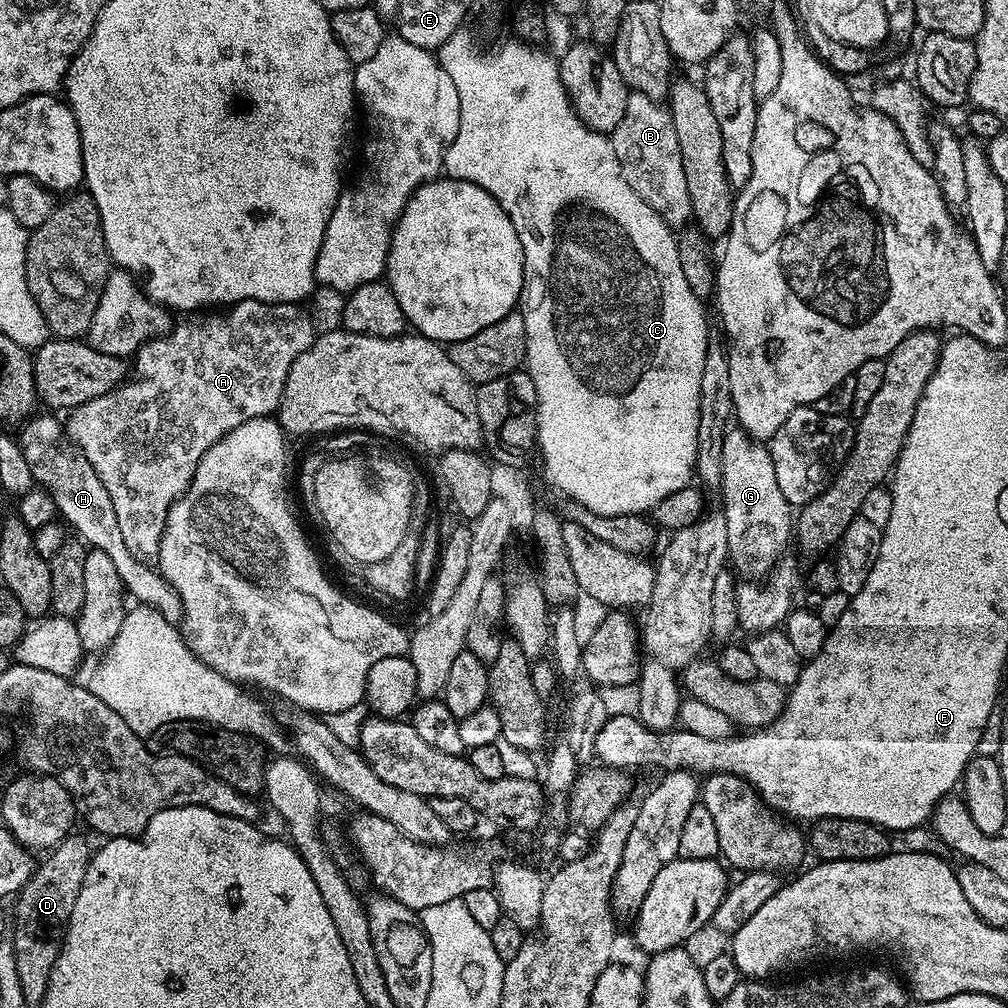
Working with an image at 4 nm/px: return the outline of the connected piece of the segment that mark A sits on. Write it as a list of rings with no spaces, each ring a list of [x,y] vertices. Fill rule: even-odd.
[[[239,300],[237,304],[229,304],[219,310],[208,310],[203,314],[192,314],[187,318],[180,319],[184,320],[177,319],[172,327],[163,336],[160,336],[160,344],[156,344],[156,380],[148,380],[148,384],[138,384],[133,379],[128,382],[128,392],[120,392],[120,396],[111,396],[108,392],[105,396],[88,400],[85,404],[71,409],[67,413],[68,420],[66,419],[69,439],[89,460],[90,466],[94,468],[95,474],[98,474],[98,478],[101,479],[103,486],[106,486],[107,493],[113,499],[119,529],[126,540],[127,549],[130,550],[131,554],[134,554],[134,558],[145,562],[155,561],[159,557],[164,527],[168,521],[170,510],[174,506],[174,502],[179,500],[190,486],[198,462],[202,462],[206,450],[210,450],[210,446],[217,444],[230,430],[242,426],[242,422],[250,422],[254,418],[262,418],[263,416],[271,417],[279,409],[291,364],[307,350],[314,339],[311,319],[308,317],[307,311],[294,304],[267,304],[257,300]]]

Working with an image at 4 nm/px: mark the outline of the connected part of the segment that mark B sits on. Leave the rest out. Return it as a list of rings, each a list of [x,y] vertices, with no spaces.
[[[632,92],[626,102],[626,114],[622,114],[622,122],[618,122],[610,139],[626,182],[634,186],[637,194],[668,223],[669,228],[683,229],[693,219],[692,204],[682,168],[678,135],[669,109],[646,94]]]

